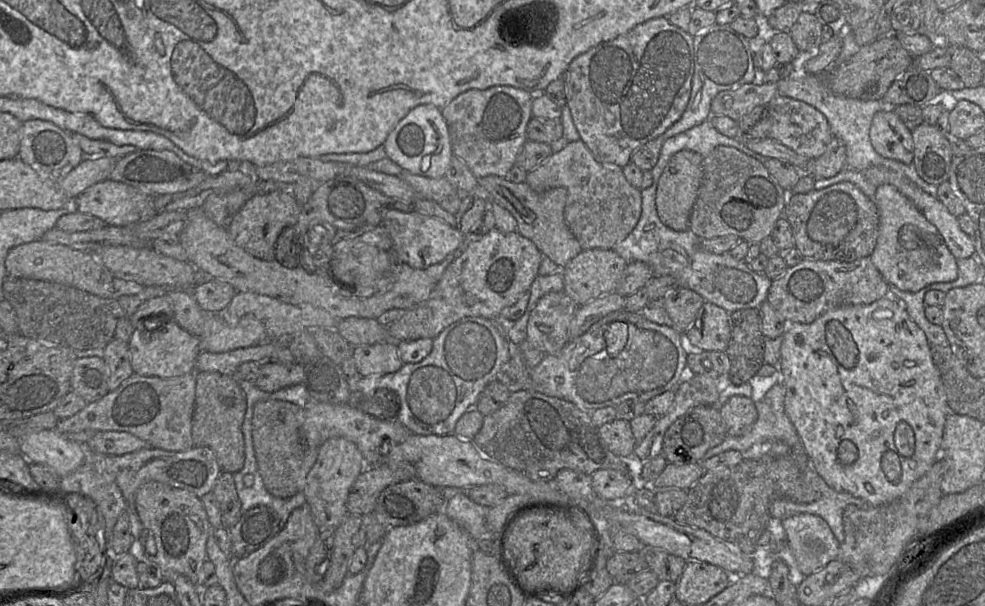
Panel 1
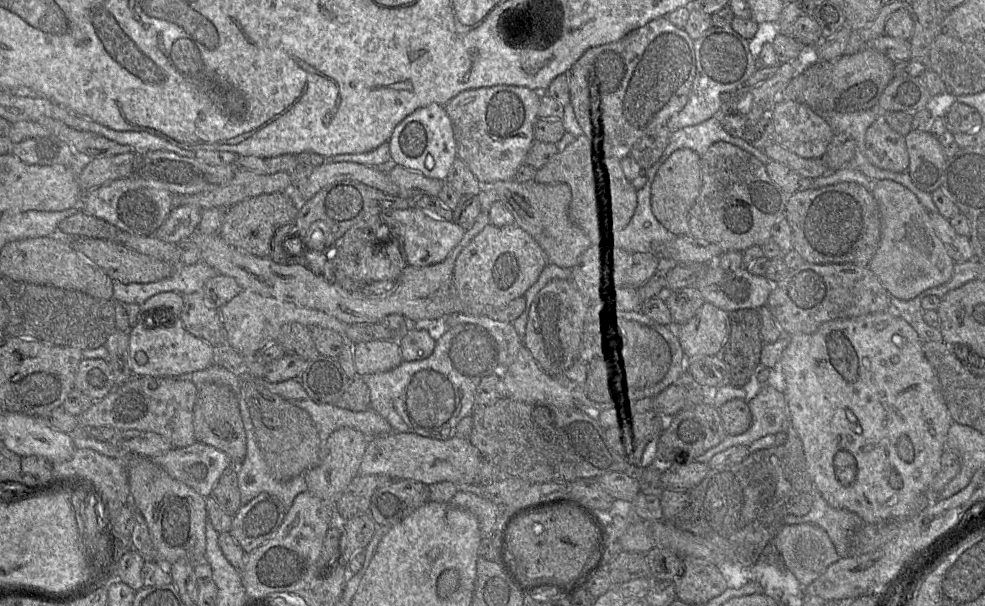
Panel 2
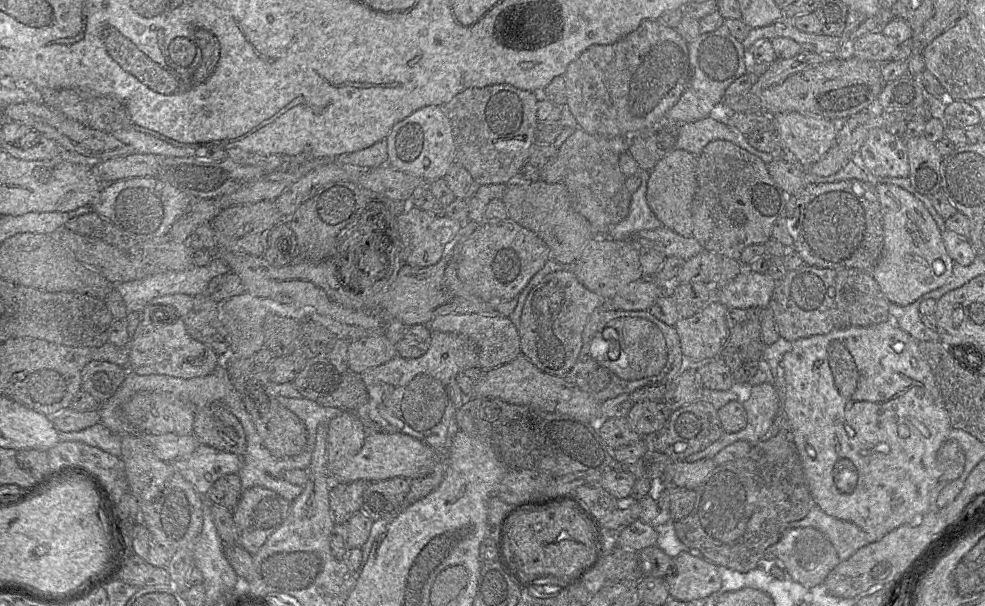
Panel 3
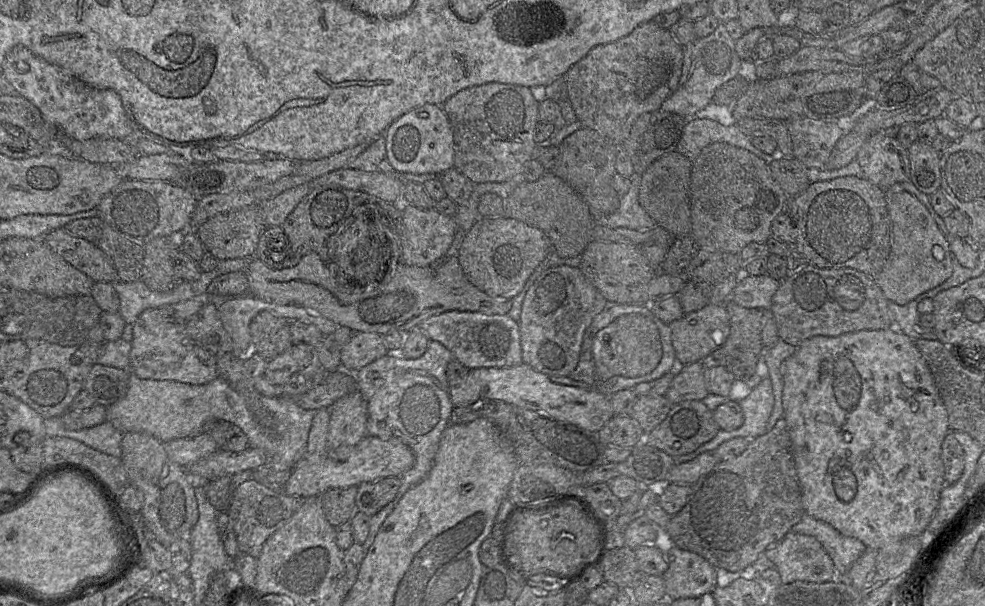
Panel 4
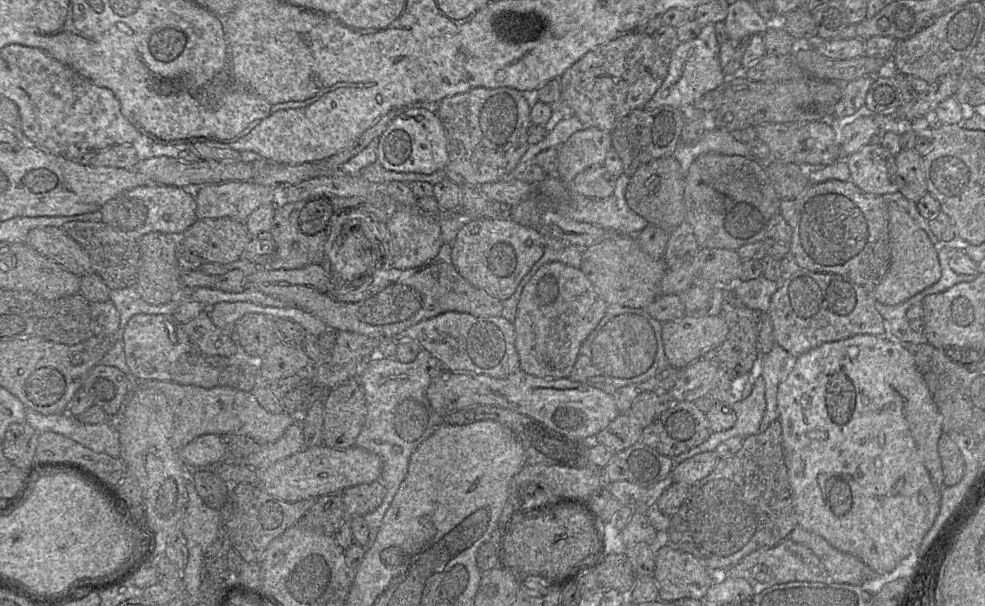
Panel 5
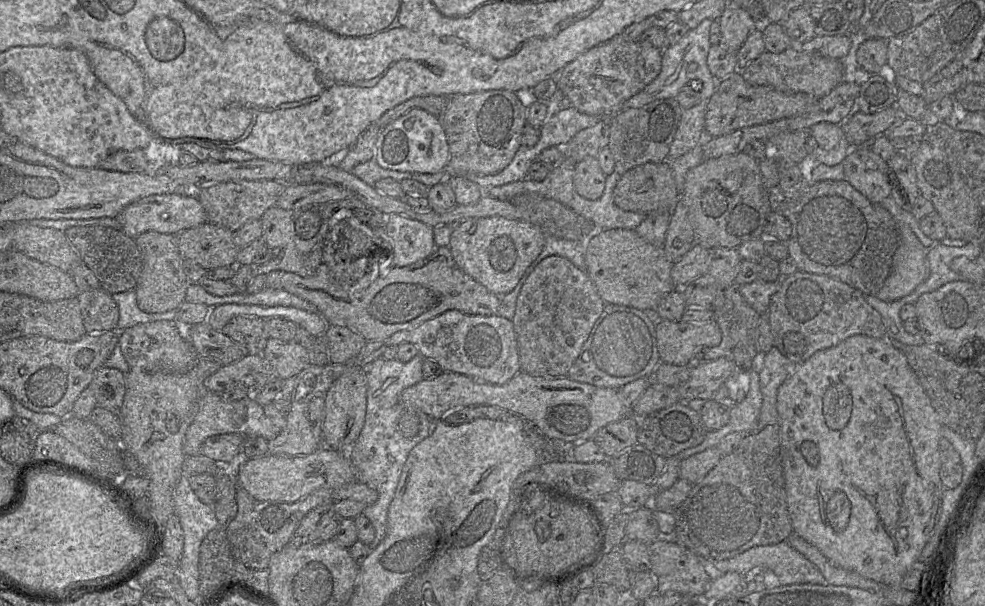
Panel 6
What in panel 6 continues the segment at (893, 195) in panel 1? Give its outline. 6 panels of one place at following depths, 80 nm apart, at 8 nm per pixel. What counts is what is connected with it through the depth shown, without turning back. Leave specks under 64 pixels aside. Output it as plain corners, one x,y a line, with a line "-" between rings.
898,222
900,244
894,254
893,267
876,297
892,302
912,293
930,273
925,248
911,228

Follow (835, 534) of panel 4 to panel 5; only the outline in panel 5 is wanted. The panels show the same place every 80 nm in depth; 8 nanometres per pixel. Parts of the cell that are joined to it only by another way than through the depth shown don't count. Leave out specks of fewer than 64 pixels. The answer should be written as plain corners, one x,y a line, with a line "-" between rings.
798,525
789,534
789,539
814,552
824,565
832,583
861,586
875,575
883,575
876,574
859,558
837,550
821,536

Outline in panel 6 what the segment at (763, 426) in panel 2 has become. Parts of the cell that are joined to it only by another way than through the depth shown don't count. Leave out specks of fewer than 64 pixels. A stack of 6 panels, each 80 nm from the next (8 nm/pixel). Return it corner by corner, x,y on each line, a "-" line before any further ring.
757,367
748,371
750,375
749,390
744,400
731,408
729,422
719,430
708,432
701,444
680,452
676,457
679,460
700,453
707,448
716,447
719,442
732,432
750,433
756,430
758,417
762,407
762,393
760,391
760,377

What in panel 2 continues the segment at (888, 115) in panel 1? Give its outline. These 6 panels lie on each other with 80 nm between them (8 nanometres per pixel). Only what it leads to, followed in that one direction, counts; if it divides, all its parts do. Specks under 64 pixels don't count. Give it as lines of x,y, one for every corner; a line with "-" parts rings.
882,116
875,119
866,131
865,155
881,169
908,171
909,155
905,137
894,131

